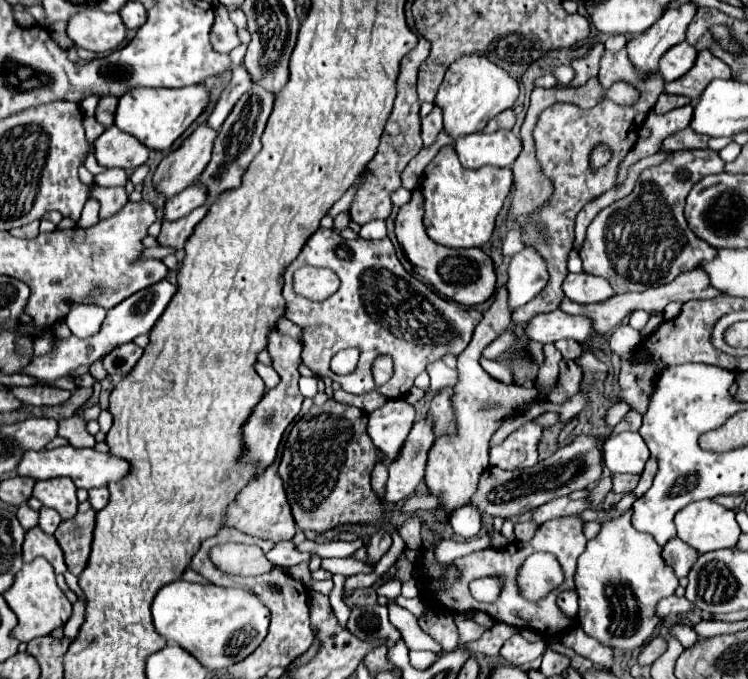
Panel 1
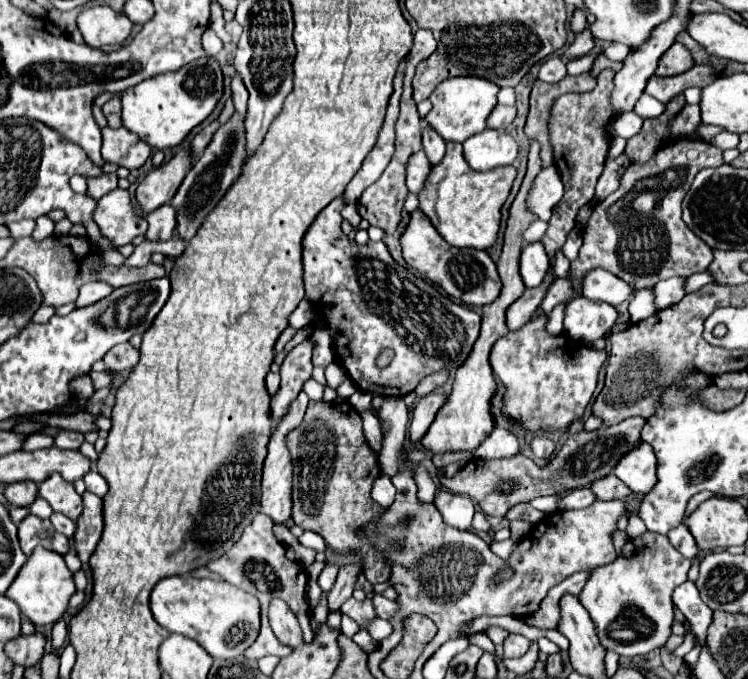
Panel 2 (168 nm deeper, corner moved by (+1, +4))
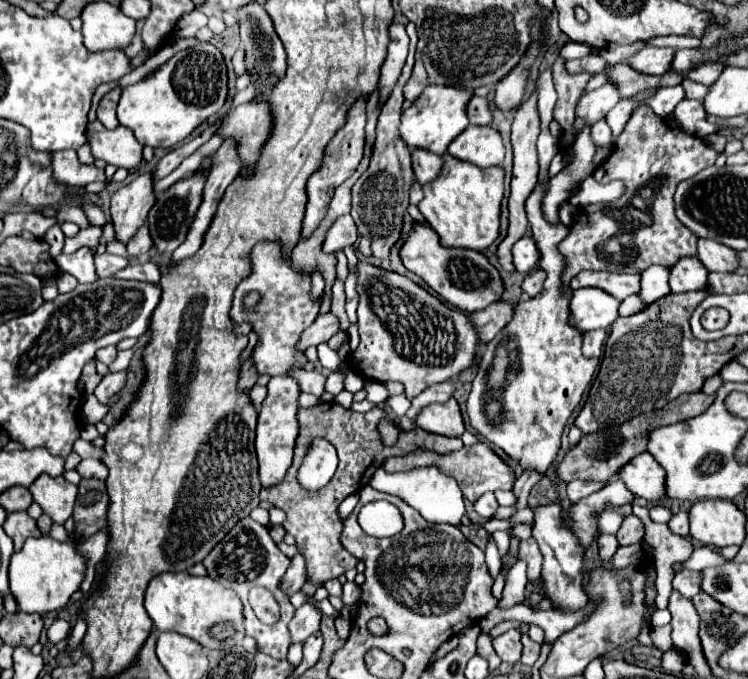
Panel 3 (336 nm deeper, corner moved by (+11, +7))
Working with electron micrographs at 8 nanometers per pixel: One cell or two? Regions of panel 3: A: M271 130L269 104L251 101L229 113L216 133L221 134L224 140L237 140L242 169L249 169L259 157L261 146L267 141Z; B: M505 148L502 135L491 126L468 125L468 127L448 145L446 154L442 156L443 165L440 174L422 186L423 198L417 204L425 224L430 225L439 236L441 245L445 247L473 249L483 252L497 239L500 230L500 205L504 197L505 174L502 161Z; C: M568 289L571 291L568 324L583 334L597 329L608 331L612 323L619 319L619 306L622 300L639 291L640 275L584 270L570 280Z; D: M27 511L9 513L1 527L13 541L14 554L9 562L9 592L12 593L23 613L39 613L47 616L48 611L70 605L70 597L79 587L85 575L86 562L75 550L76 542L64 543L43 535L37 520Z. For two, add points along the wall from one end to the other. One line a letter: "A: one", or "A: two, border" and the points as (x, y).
A: one
B: two, border (447, 152), (477, 166), (500, 166)
C: two, border (571, 291), (580, 287), (601, 288), (621, 301)
D: two, border (43, 536), (30, 536), (15, 552)

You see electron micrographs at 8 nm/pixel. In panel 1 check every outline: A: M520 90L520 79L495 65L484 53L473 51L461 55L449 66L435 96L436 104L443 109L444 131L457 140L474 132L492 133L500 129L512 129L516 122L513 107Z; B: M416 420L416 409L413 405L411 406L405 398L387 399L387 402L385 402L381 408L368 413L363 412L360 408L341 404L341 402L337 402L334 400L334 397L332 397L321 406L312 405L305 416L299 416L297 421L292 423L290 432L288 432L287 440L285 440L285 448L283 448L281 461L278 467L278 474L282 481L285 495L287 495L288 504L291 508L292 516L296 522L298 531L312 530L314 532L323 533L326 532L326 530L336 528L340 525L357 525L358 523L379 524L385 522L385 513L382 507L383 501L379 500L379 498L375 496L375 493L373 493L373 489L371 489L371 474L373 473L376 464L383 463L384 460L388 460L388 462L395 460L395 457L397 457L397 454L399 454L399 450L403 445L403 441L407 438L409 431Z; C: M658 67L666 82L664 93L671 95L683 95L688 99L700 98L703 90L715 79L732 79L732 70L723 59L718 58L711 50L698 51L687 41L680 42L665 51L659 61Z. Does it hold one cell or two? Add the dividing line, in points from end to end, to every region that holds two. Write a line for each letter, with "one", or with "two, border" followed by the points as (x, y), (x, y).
A: two, border (512, 109), (508, 108), (497, 113), (484, 125), (484, 130)
B: two, border (368, 413), (367, 435), (380, 449), (385, 459)
C: two, border (698, 51), (696, 60), (686, 73), (666, 83)

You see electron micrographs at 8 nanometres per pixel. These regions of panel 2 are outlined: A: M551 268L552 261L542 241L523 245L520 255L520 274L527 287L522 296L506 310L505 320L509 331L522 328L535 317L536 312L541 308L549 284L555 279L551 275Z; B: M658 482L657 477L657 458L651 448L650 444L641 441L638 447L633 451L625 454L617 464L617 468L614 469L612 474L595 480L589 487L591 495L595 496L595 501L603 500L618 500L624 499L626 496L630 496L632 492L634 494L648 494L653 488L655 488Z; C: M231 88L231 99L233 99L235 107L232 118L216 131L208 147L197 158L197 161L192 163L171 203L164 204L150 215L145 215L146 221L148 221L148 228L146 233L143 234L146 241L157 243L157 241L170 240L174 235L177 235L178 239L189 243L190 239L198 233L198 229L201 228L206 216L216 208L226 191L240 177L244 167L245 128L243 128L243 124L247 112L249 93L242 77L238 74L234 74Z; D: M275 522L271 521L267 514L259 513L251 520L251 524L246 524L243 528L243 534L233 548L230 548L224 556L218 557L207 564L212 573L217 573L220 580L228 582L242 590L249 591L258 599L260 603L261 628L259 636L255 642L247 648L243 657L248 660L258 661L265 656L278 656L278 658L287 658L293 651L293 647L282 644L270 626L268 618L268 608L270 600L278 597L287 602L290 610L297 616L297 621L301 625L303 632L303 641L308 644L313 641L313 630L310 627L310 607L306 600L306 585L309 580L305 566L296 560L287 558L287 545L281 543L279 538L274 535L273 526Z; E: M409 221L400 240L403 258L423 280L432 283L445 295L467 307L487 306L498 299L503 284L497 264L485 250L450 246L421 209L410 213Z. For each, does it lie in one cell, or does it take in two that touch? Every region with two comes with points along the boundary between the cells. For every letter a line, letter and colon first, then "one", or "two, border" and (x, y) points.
A: two, border (550, 272), (538, 285), (526, 287)
B: two, border (612, 473), (617, 475), (632, 491)
C: two, border (171, 203), (175, 212), (175, 234)
D: one
E: one

